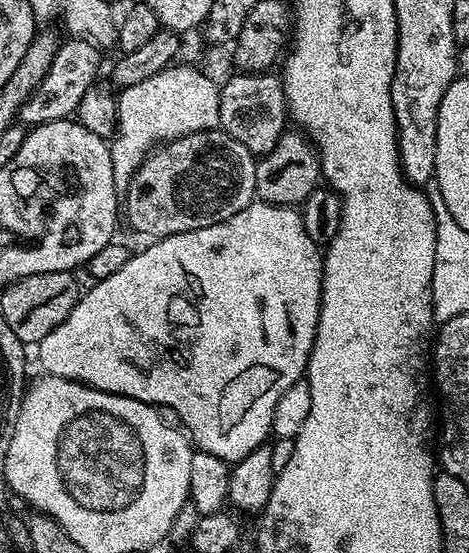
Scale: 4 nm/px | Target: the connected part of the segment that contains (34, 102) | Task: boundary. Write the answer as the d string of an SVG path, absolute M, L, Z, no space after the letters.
M69 37L66 40L66 43L64 40L58 46L55 61L51 61L51 69L47 69L41 84L34 89L32 97L20 109L20 122L30 128L41 123L70 118L76 112L79 101L83 101L83 93L87 93L94 86L93 78L101 67L102 52L87 39Z

